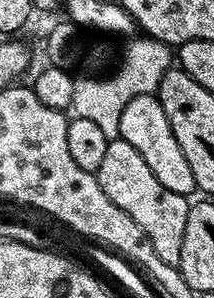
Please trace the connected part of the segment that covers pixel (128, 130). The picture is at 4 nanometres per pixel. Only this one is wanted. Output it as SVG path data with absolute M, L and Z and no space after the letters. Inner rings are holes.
M156 93L135 96L127 108L119 116L119 136L143 156L147 168L155 172L159 184L163 188L171 188L171 192L189 196L197 190L195 176L191 176L191 164L187 164L187 156L183 156L183 148L179 148L179 140L175 140L175 132L171 132L171 123L163 113L163 104L159 104Z

